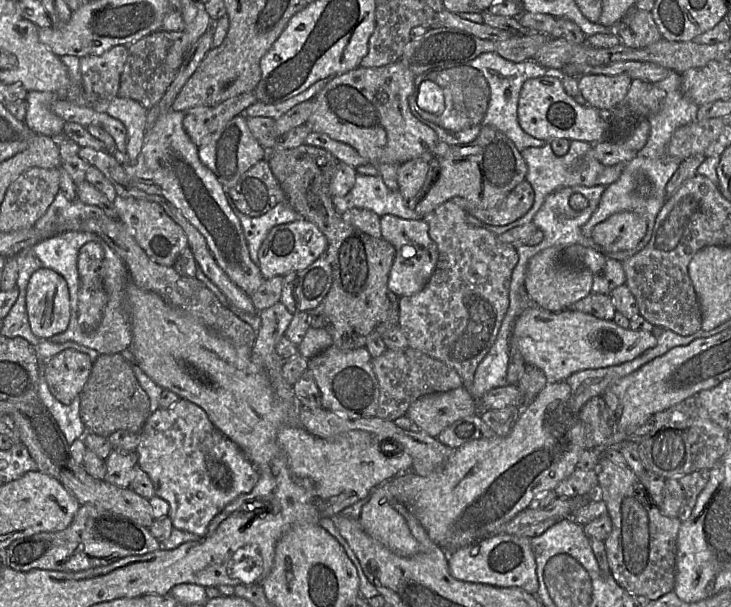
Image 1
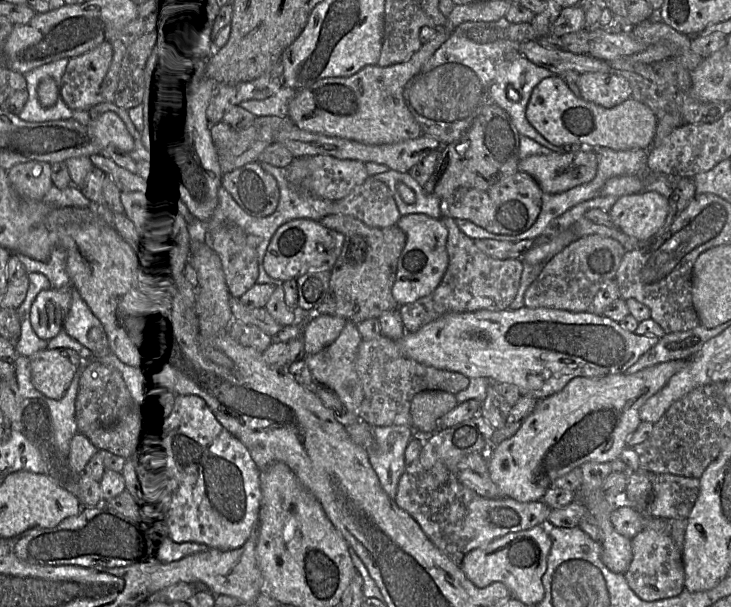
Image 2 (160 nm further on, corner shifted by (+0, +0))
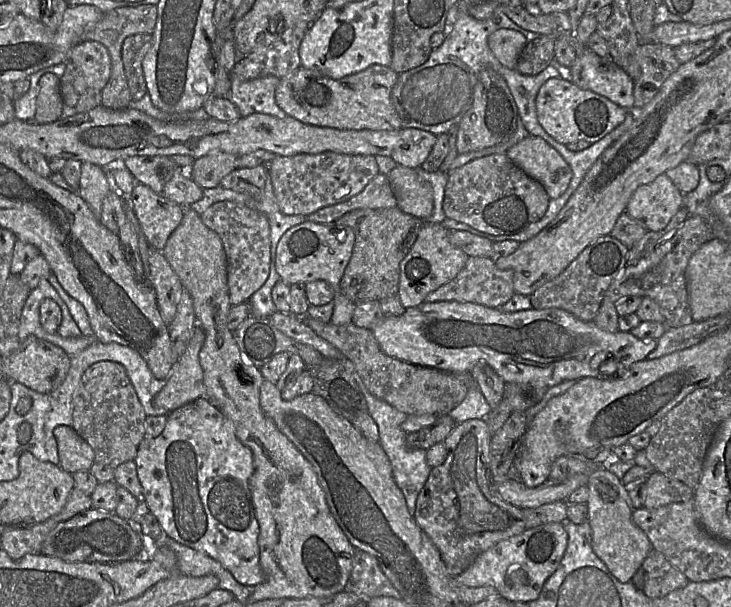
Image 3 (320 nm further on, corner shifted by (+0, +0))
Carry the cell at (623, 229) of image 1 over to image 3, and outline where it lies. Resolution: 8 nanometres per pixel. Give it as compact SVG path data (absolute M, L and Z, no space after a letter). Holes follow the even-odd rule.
M664 173L633 192L625 213L647 231L661 231L684 206L684 195Z

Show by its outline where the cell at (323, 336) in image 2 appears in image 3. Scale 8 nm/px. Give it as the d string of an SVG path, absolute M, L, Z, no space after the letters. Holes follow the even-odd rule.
M304 222L284 233L276 250L276 270L281 280L293 285L318 280L328 282L334 290L334 312L330 323L336 326L352 323L355 304L340 291L341 279L351 259L355 234L350 227L333 224Z

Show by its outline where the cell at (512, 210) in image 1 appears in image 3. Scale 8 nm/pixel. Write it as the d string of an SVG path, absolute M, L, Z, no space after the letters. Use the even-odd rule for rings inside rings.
M496 153L474 159L448 173L442 209L447 219L490 235L514 235L540 220L549 197L543 186L507 157Z

